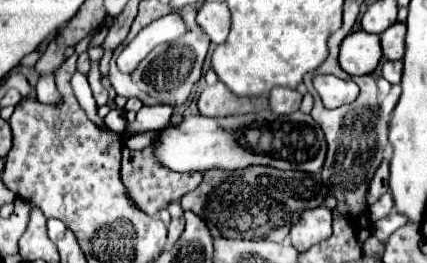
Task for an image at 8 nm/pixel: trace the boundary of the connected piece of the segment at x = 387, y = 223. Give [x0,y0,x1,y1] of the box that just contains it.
[373,212,407,242]

